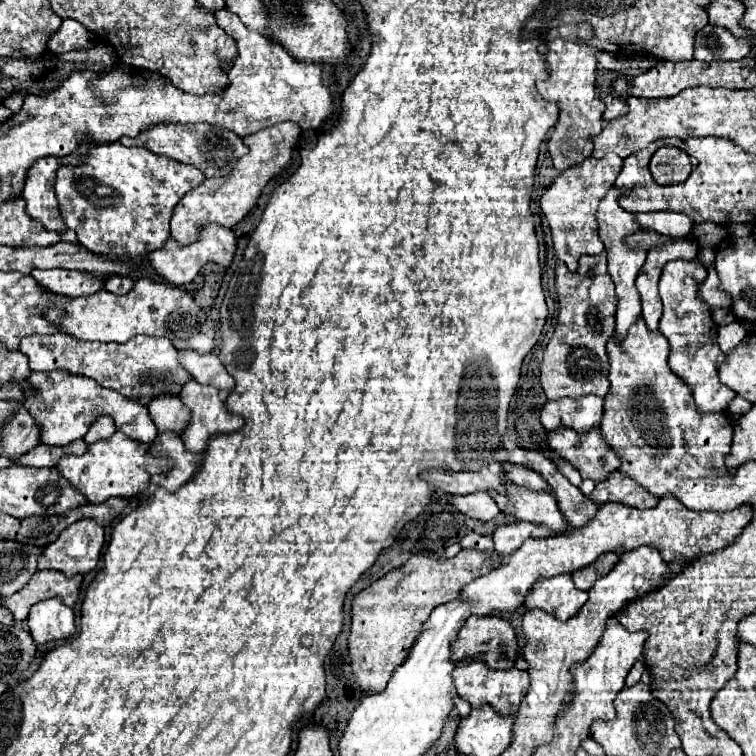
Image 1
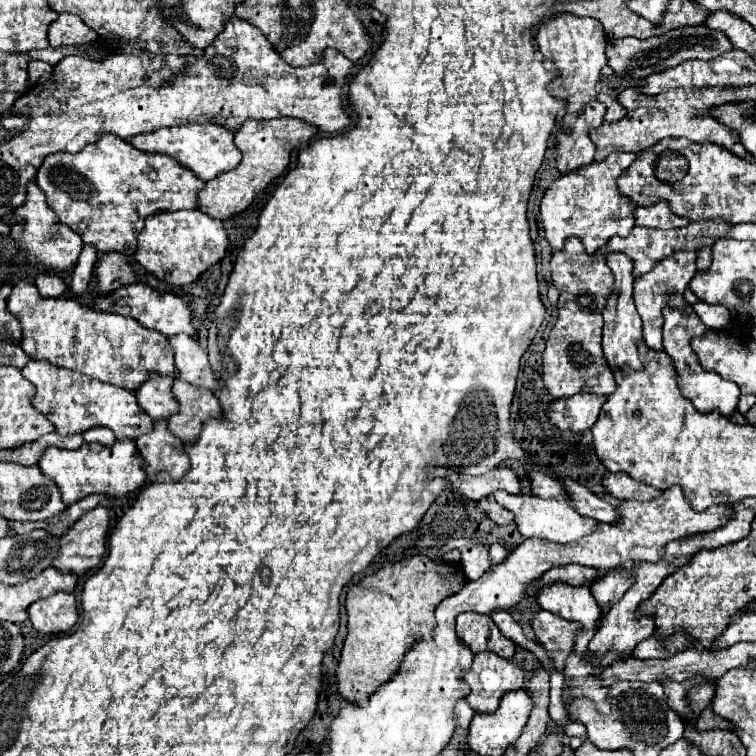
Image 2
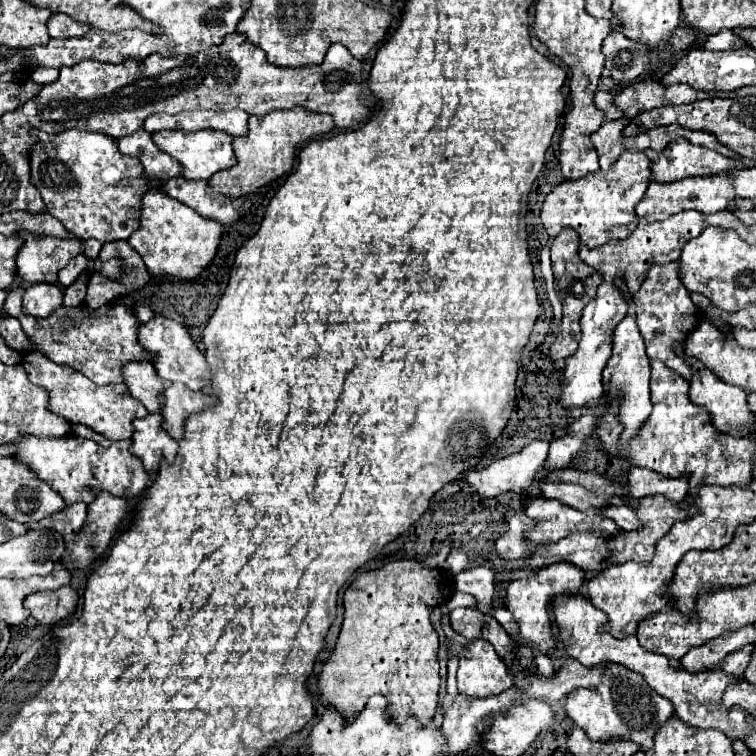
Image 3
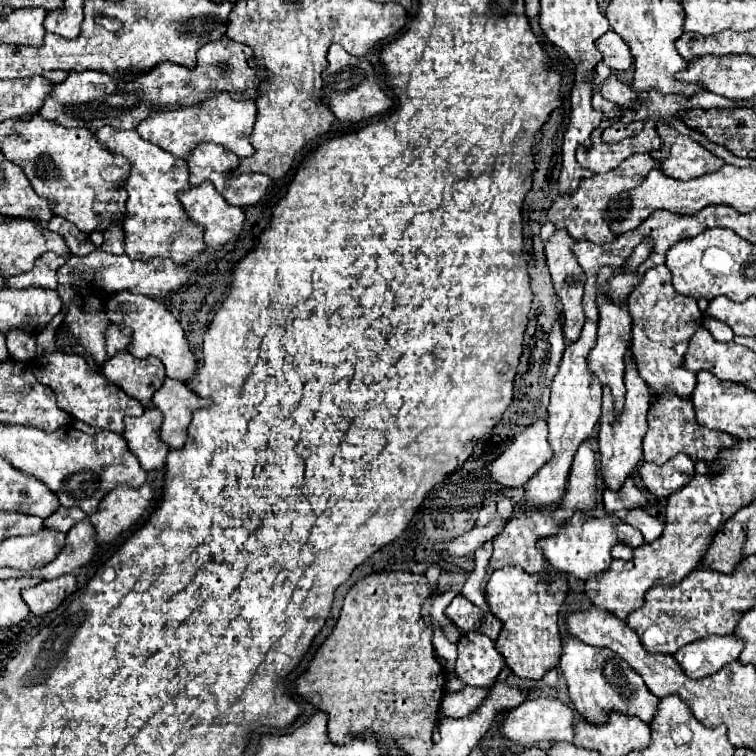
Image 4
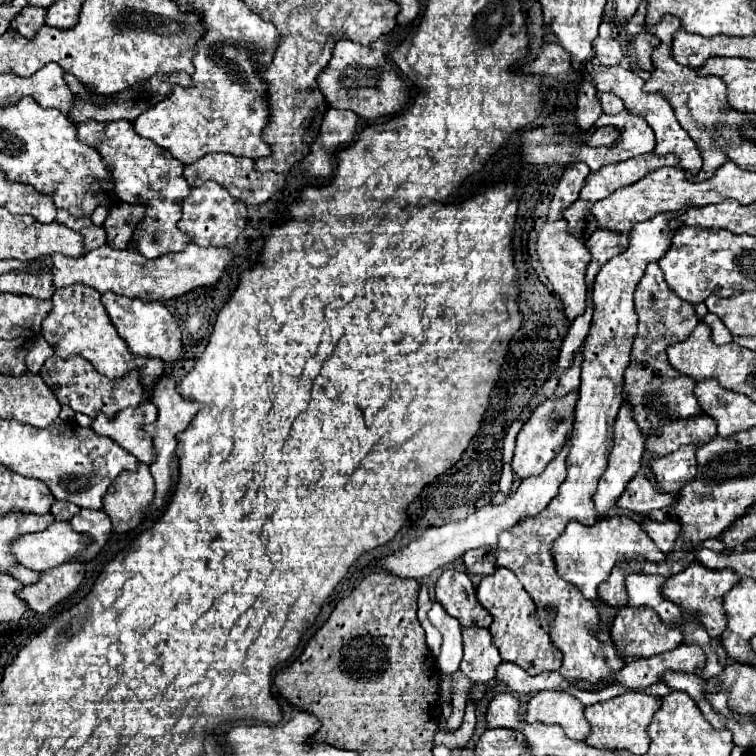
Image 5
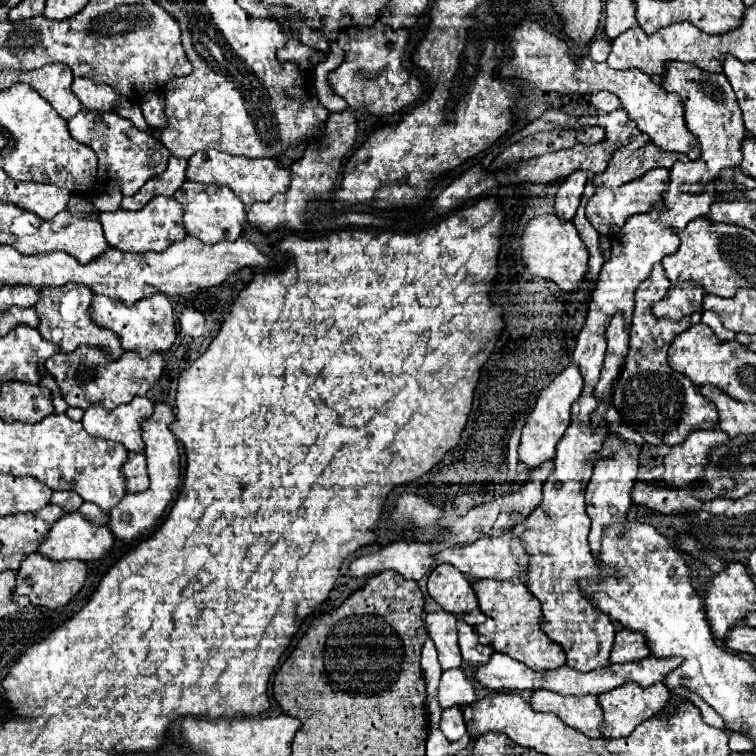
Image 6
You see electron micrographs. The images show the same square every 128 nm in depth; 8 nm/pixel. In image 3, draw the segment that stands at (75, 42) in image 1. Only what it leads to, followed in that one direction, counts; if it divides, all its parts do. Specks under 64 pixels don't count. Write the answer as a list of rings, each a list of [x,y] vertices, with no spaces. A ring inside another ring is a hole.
[[[52,14],[48,20],[48,32],[52,38],[74,38],[84,36],[90,30],[90,24],[80,24],[64,14]]]

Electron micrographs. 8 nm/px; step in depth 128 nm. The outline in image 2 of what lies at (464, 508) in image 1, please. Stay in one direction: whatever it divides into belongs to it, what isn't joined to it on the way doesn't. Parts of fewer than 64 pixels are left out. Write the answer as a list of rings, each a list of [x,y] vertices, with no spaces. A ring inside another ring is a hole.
[[[494,498],[480,500],[480,508],[486,510],[488,518],[492,518],[496,524],[510,524],[510,522],[514,522],[514,514],[510,510],[504,510],[502,506],[498,506]]]

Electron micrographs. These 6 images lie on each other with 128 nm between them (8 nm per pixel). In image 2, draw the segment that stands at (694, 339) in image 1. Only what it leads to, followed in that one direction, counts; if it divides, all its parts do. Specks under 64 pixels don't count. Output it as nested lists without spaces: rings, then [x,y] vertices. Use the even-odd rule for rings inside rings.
[[[692,306],[688,310],[672,310],[672,308],[664,308],[664,350],[666,354],[672,358],[672,364],[678,372],[678,384],[684,392],[684,396],[688,400],[692,400],[692,404],[696,406],[696,410],[700,412],[712,412],[712,410],[720,410],[722,416],[732,416],[738,408],[738,398],[740,398],[740,388],[728,380],[722,380],[718,374],[714,372],[706,372],[702,370],[698,356],[694,354],[694,350],[690,348],[690,340],[694,336],[700,336],[706,332],[706,326],[702,324],[702,320],[696,316],[696,312],[692,310]]]

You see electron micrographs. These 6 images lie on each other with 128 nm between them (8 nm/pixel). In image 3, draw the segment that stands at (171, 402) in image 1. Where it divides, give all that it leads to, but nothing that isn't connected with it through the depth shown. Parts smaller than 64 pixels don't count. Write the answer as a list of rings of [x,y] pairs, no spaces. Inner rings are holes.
[[[128,362],[122,366],[122,378],[132,398],[140,400],[148,412],[160,412],[160,392],[168,386],[150,362]]]

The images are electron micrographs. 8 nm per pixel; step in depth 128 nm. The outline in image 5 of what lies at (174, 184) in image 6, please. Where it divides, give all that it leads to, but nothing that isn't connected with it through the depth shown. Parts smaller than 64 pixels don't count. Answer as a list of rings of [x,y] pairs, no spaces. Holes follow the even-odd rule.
[[[118,202],[110,206],[110,214],[104,222],[104,230],[108,232],[108,244],[114,248],[126,248],[126,240],[132,236],[132,228],[146,214],[144,204],[126,204]]]

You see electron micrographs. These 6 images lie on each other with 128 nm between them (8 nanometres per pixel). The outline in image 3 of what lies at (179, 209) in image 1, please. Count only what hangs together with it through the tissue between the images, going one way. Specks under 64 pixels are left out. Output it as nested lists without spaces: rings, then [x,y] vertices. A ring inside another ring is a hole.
[[[290,108],[290,110],[274,110],[264,116],[250,116],[248,120],[248,136],[234,140],[234,148],[240,148],[240,162],[234,168],[220,170],[216,176],[210,178],[210,188],[214,192],[220,192],[228,198],[236,198],[248,192],[254,192],[256,188],[280,178],[282,174],[288,174],[294,164],[294,150],[300,142],[306,142],[308,138],[322,136],[334,128],[334,120],[330,114],[316,114],[306,108]]]

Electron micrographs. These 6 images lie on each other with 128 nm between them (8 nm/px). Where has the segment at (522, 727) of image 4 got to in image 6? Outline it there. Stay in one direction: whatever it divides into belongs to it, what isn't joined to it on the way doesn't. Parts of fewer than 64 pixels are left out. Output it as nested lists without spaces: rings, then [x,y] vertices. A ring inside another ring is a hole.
[[[536,690],[532,694],[530,706],[538,712],[552,712],[564,724],[584,732],[586,736],[600,738],[602,736],[602,708],[598,704],[598,696],[562,696],[550,690]]]

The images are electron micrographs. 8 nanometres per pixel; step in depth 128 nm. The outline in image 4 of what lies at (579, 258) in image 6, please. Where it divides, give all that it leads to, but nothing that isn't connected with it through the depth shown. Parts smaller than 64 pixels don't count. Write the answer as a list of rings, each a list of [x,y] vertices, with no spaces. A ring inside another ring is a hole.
[[[556,230],[546,246],[544,246],[544,254],[546,254],[546,262],[548,262],[548,270],[552,276],[552,284],[554,290],[562,302],[562,312],[564,312],[564,336],[572,342],[576,340],[576,336],[580,336],[580,328],[584,324],[584,308],[582,308],[582,292],[584,292],[584,272],[572,252],[572,244],[574,240],[568,236],[568,232],[564,230]]]

